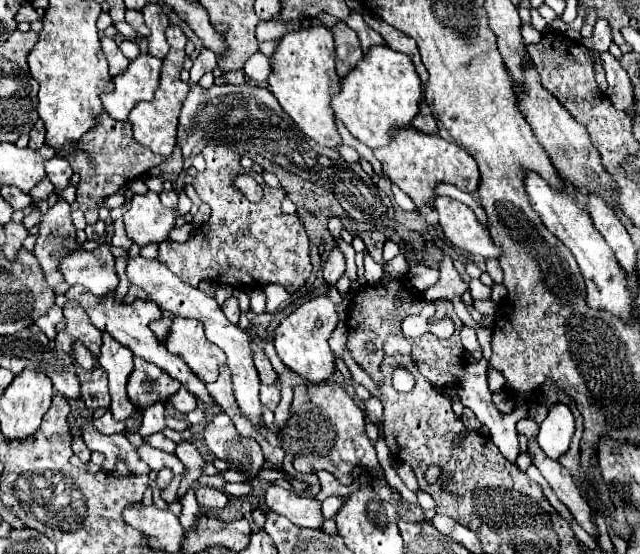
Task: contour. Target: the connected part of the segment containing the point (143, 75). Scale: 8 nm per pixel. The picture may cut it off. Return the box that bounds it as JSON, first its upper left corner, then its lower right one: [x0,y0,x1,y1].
[100,54,162,122]

